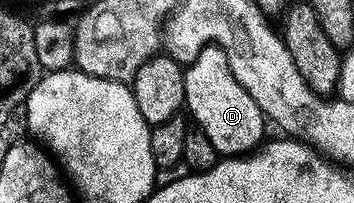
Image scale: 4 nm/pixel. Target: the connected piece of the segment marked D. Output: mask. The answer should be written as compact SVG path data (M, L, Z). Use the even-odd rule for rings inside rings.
M205 46L192 64L184 67L185 106L194 118L196 129L202 130L221 156L244 156L253 153L266 141L265 113L251 100L247 88L229 71L227 58L218 46Z

